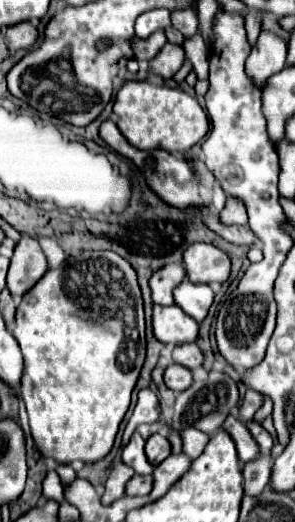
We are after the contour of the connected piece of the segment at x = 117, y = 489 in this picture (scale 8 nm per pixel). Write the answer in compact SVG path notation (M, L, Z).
M117 463L117 465L111 469L111 473L109 473L107 481L105 481L105 491L103 491L101 501L103 501L105 505L111 505L113 501L125 497L125 485L127 485L127 481L129 481L133 475L135 475L133 469L129 469L129 467L123 465L123 463Z

